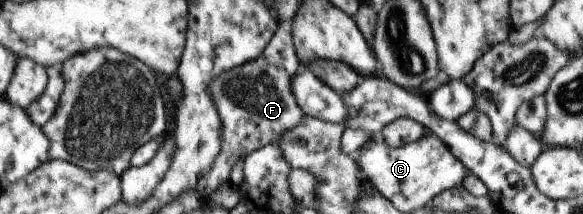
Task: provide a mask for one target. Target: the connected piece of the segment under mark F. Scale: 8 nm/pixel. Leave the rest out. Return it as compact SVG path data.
M281 21L276 24L275 33L257 59L211 79L207 91L221 121L221 149L211 169L197 179L195 190L200 198L206 197L217 188L223 188L228 182L229 171L243 155L249 155L265 144L276 143L285 131L293 129L301 121L304 113L295 105L289 87L293 71L299 64L291 39L291 22Z

